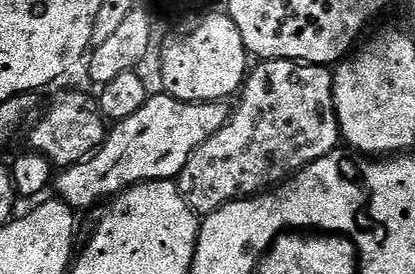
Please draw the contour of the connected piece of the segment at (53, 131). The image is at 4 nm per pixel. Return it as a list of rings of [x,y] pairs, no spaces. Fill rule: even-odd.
[[[75,92],[67,96],[52,112],[47,112],[35,125],[32,123],[31,144],[34,151],[50,160],[56,169],[72,168],[95,155],[95,151],[103,145],[109,131],[108,121],[103,119],[102,112],[94,95],[86,96],[83,92]]]

